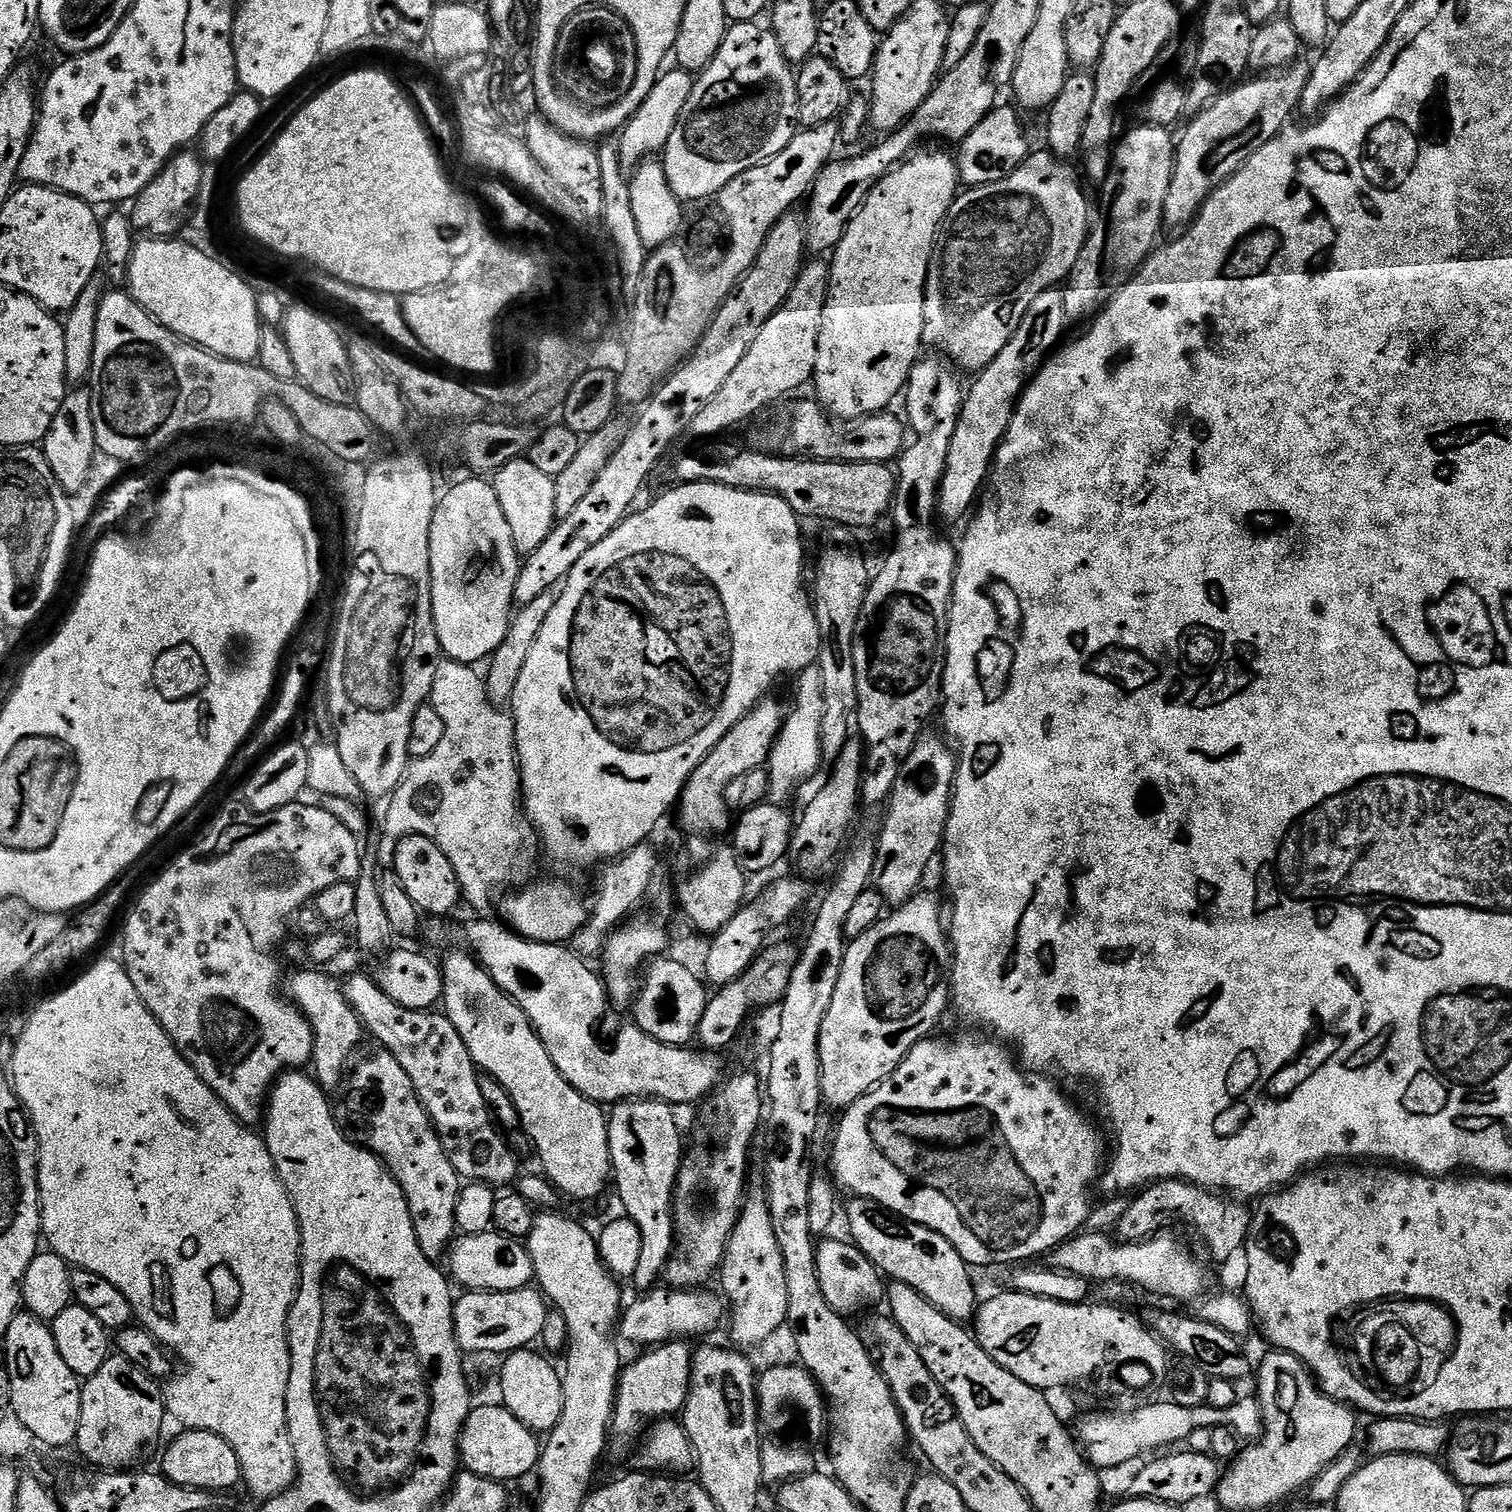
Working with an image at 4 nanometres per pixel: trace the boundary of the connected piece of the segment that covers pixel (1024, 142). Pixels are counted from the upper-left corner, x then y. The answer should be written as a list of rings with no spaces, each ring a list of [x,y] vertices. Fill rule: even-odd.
[[[1015,107],[1012,108],[993,108],[986,118],[982,118],[982,122],[978,122],[978,126],[974,126],[974,130],[970,130],[970,134],[966,134],[964,140],[959,141],[957,148],[960,149],[954,152],[954,159],[956,175],[965,189],[1005,180],[1030,154],[1028,136],[1020,125],[1021,113]]]

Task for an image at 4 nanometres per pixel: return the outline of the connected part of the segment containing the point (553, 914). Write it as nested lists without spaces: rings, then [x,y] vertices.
[[[535,884],[521,887],[517,896],[505,895],[498,904],[499,919],[517,936],[523,936],[526,940],[537,940],[543,944],[571,941],[588,919],[589,909],[586,904],[580,901],[579,894],[568,884]]]

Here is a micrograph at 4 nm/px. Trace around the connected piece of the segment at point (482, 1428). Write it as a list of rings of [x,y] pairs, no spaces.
[[[496,1404],[473,1407],[460,1435],[460,1463],[467,1471],[482,1478],[501,1482],[520,1480],[539,1465],[542,1444],[537,1433],[518,1422],[508,1408]]]

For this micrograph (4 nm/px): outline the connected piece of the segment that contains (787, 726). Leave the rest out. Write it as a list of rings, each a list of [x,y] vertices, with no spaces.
[[[819,663],[811,664],[795,677],[796,680],[796,705],[785,715],[784,725],[780,727],[778,738],[772,743],[772,752],[768,755],[768,800],[777,805],[787,805],[787,800],[800,788],[803,780],[808,780],[822,765],[821,742],[822,738],[822,713],[826,708],[826,698],[822,698],[822,674]]]

